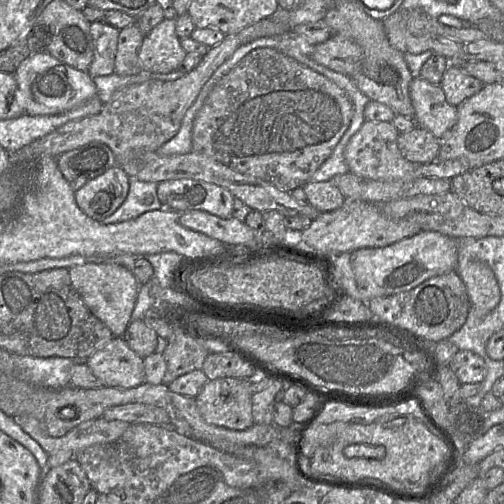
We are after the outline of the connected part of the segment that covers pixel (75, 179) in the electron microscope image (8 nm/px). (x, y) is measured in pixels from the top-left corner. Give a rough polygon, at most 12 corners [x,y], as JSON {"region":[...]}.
{"region":[[105,144],[56,157],[73,191],[116,166]]}

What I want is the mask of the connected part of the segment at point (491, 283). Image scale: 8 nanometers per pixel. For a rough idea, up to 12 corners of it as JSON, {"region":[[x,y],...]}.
{"region":[[457,261],[478,317],[500,302],[497,279],[487,263]]}

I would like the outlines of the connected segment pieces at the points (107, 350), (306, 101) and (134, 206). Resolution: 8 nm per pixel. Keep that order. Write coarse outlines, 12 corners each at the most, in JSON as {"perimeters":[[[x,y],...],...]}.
{"perimeters":[[[122,337],[86,365],[100,386],[145,382],[144,359]],[[259,47],[211,89],[192,151],[290,193],[352,117]],[[130,179],[127,198],[102,223],[160,210],[156,182]]]}

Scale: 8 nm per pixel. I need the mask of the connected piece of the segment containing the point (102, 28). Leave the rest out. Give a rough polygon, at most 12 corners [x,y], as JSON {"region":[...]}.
{"region":[[90,23],[91,77],[114,72],[119,31]]}

